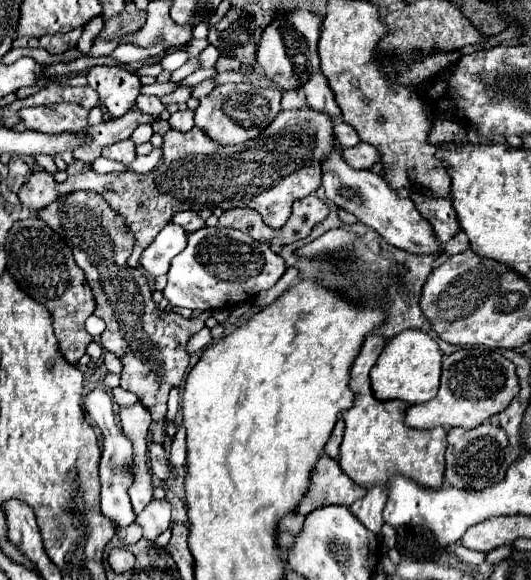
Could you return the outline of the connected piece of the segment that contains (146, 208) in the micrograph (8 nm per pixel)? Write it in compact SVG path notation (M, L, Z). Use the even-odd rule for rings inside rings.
M282 110L264 134L254 142L246 142L246 146L216 146L198 128L190 132L170 128L164 134L162 160L146 174L136 174L132 170L98 174L86 168L80 176L68 176L64 184L56 184L48 172L34 172L20 188L18 198L20 204L36 216L70 192L94 190L124 218L126 228L132 232L136 242L128 266L136 268L142 250L170 222L172 214L182 210L198 212L204 208L228 210L244 206L258 210L270 228L282 228L290 216L292 202L316 192L322 184L320 160L330 152L332 144L330 118L314 110Z

